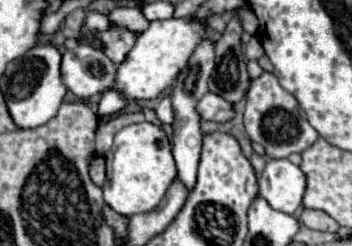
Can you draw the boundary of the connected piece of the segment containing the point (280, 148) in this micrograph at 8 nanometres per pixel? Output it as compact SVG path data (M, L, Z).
M263 72L259 78L251 82L243 120L247 136L253 142L263 144L269 158L287 158L293 152L303 152L309 146L313 146L315 140L319 138L317 130L307 122L307 116L299 108L297 100L289 92L285 92L277 82L277 78L269 72Z

